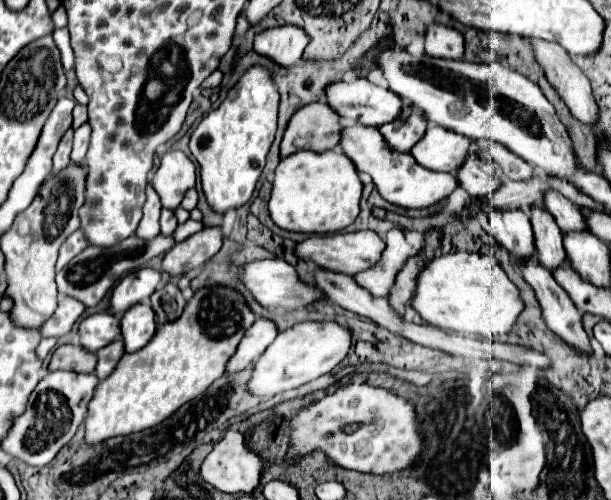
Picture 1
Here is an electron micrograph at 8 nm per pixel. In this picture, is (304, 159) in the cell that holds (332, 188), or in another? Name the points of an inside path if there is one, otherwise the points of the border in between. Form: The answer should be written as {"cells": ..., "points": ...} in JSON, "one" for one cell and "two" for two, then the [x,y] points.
{"cells":"one","points":[[315,176]]}

